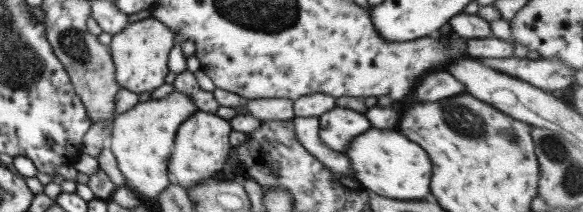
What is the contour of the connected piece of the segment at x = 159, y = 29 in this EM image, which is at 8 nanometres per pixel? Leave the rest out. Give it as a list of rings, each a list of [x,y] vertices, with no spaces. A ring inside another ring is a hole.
[[[154,17],[129,23],[120,33],[112,36],[108,46],[114,61],[115,79],[121,89],[140,95],[152,93],[165,84],[168,70],[168,54],[174,47],[174,32]]]

